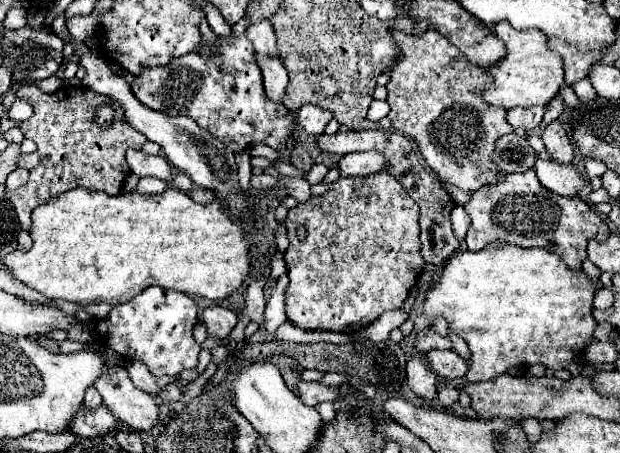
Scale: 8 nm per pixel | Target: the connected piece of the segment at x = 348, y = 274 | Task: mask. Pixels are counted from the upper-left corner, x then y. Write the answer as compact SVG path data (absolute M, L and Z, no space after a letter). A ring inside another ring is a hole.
M385 172L379 174L371 174L371 176L363 176L363 178L339 178L335 184L329 186L327 192L319 194L319 196L311 196L307 202L297 204L295 208L289 210L289 216L285 220L287 226L287 238L289 238L289 248L285 252L285 262L287 262L287 276L289 276L289 286L285 288L285 314L287 318L301 330L331 330L331 332L343 332L343 334L355 334L359 330L363 330L365 326L369 326L373 320L377 320L383 312L387 310L395 310L401 308L411 286L417 282L419 272L423 272L425 268L425 260L421 256L421 240L419 240L419 220L417 220L417 204L407 196L405 188L391 176ZM357 186L369 186L369 196L359 198L355 188ZM297 224L303 224L307 228L307 238L299 240L295 234Z

